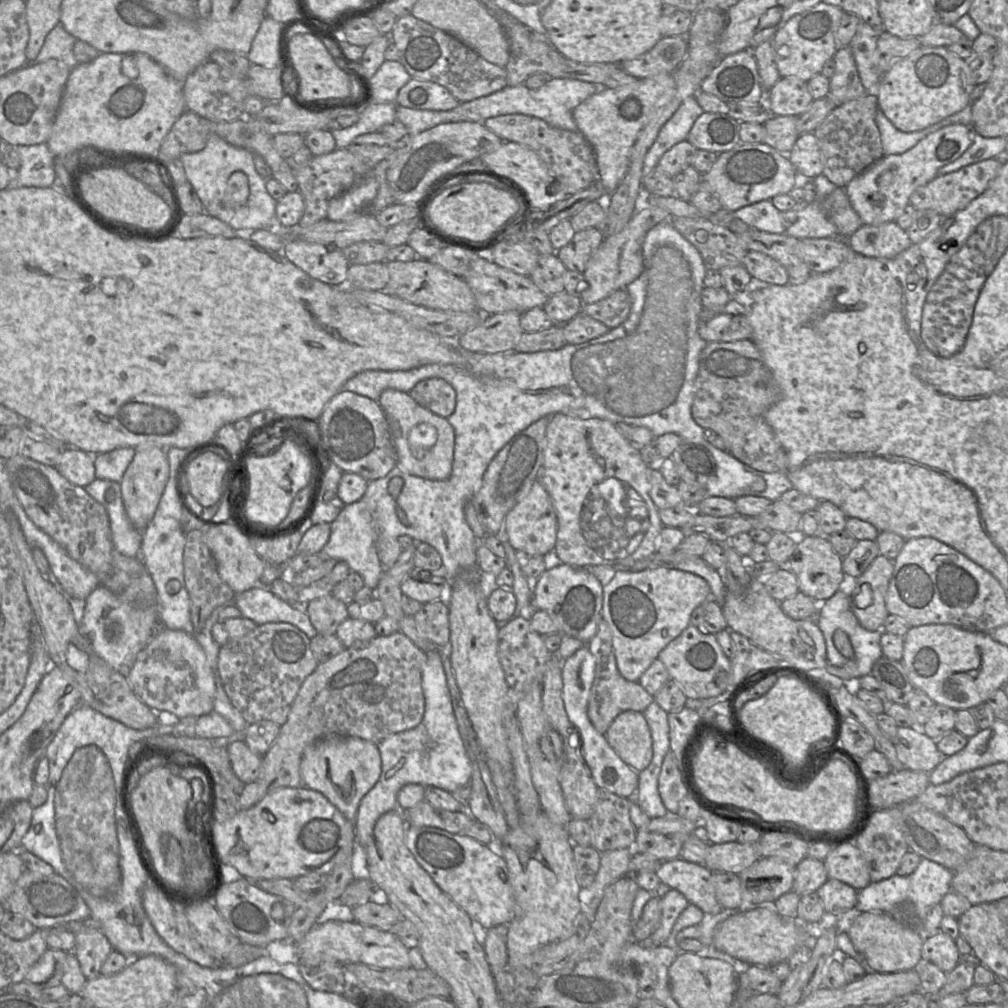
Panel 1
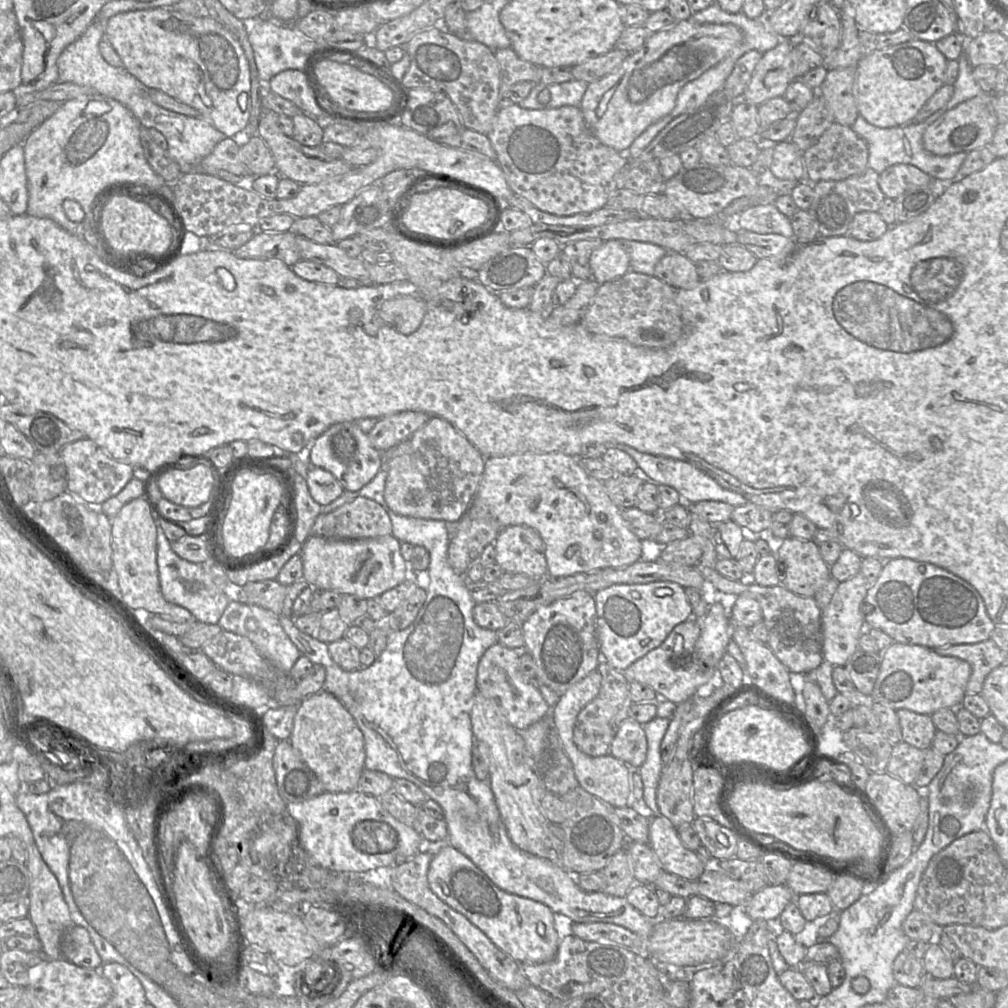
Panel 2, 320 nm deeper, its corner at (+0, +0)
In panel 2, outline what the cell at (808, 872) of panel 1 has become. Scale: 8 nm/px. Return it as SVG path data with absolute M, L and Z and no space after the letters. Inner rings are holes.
M787 884L767 885L752 894L745 904L748 916L753 920L775 922L784 908L795 900L795 895Z

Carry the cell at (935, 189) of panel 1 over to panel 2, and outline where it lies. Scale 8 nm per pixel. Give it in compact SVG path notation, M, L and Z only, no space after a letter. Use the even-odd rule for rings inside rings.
M895 164L879 174L879 187L888 198L899 195L915 186L933 185L933 178L911 164Z

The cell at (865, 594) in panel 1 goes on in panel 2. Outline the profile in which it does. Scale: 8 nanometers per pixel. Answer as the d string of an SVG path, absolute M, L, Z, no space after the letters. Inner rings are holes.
M858 572L851 578L839 582L830 603L822 609L823 658L833 666L844 666L859 649L859 637L866 629L862 603L868 591L865 577Z

